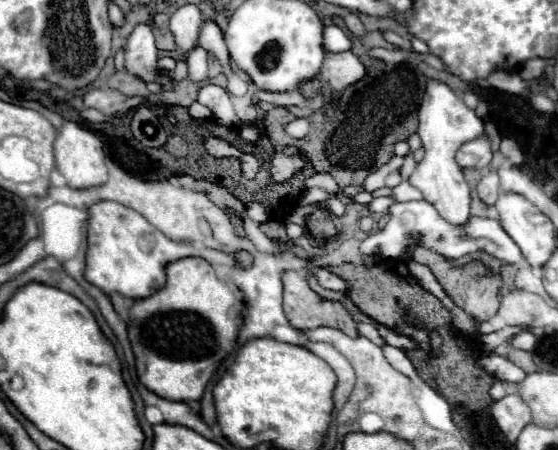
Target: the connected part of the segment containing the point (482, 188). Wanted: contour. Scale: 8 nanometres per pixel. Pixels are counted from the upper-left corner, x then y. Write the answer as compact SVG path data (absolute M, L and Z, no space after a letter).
M491 170L489 174L485 174L479 184L477 184L477 196L485 202L485 204L495 204L495 200L499 198L499 176L497 170Z

